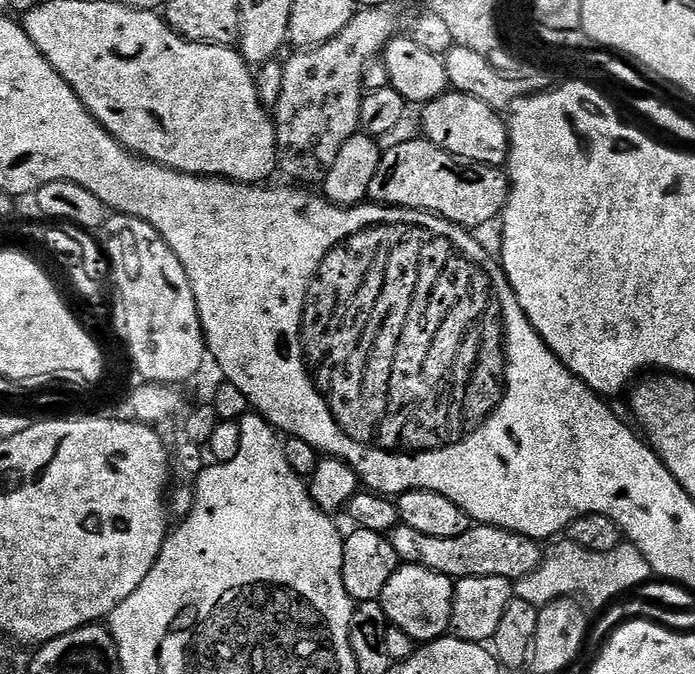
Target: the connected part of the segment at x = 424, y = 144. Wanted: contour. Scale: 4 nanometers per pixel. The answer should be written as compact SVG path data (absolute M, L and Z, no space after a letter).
M417 138L410 142L402 142L402 146L394 146L394 150L381 155L378 170L374 173L374 182L370 182L368 200L378 204L388 204L391 208L432 212L458 226L477 230L476 228L490 223L495 216L497 219L503 213L505 206L508 205L509 187L508 174L503 167L467 163L434 146L429 140Z

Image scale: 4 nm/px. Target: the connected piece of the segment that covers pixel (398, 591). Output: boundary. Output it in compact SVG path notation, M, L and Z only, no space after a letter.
M401 563L396 573L390 578L390 582L386 582L386 590L382 590L379 602L384 607L384 613L391 627L410 634L410 638L417 642L431 642L439 640L452 627L452 603L455 589L456 585L451 576L426 570L417 564Z

